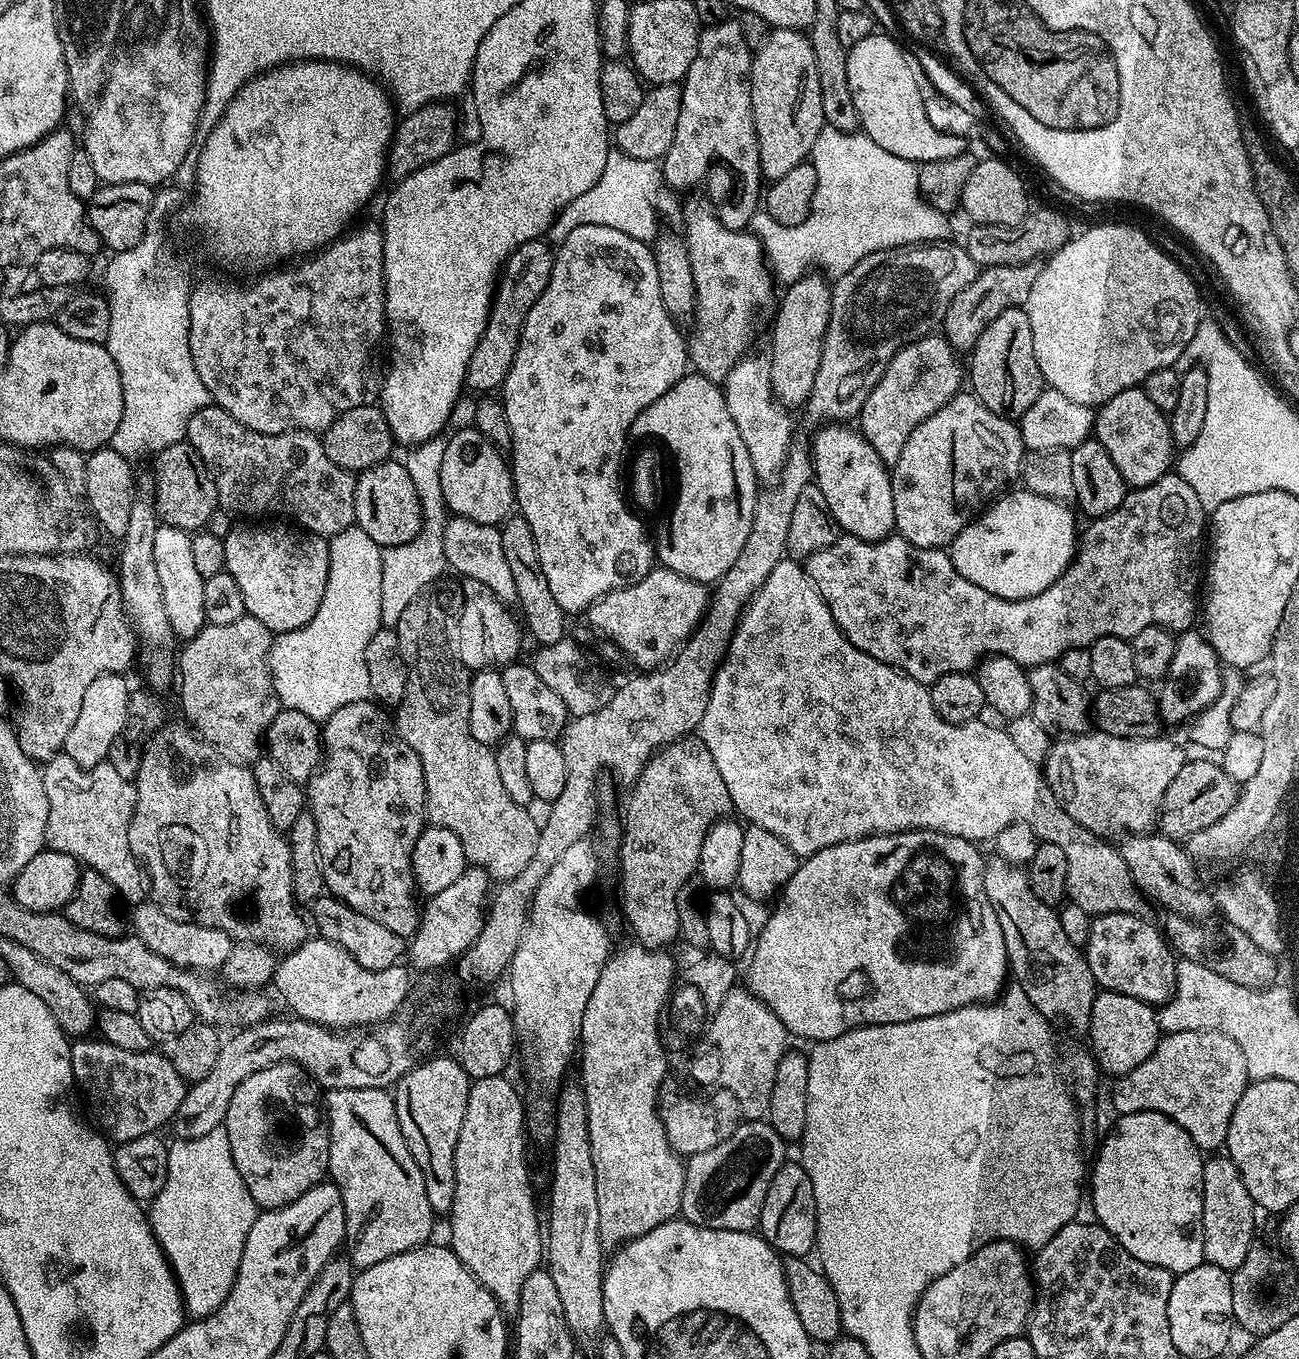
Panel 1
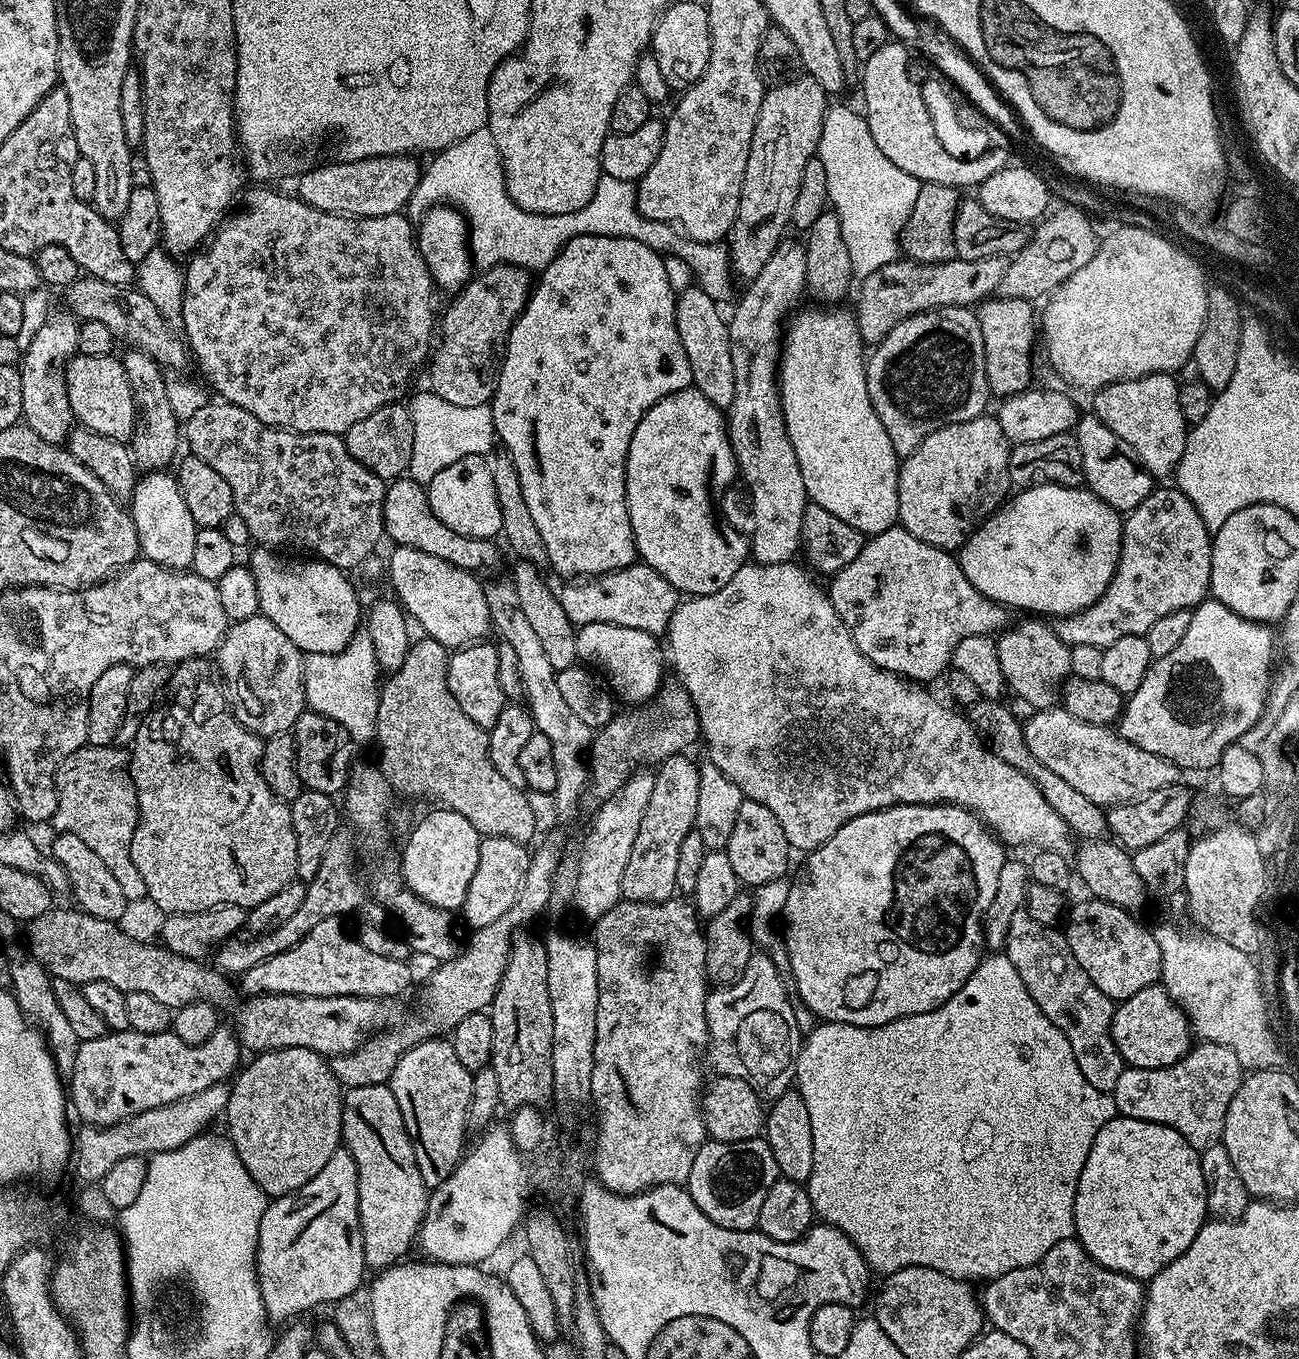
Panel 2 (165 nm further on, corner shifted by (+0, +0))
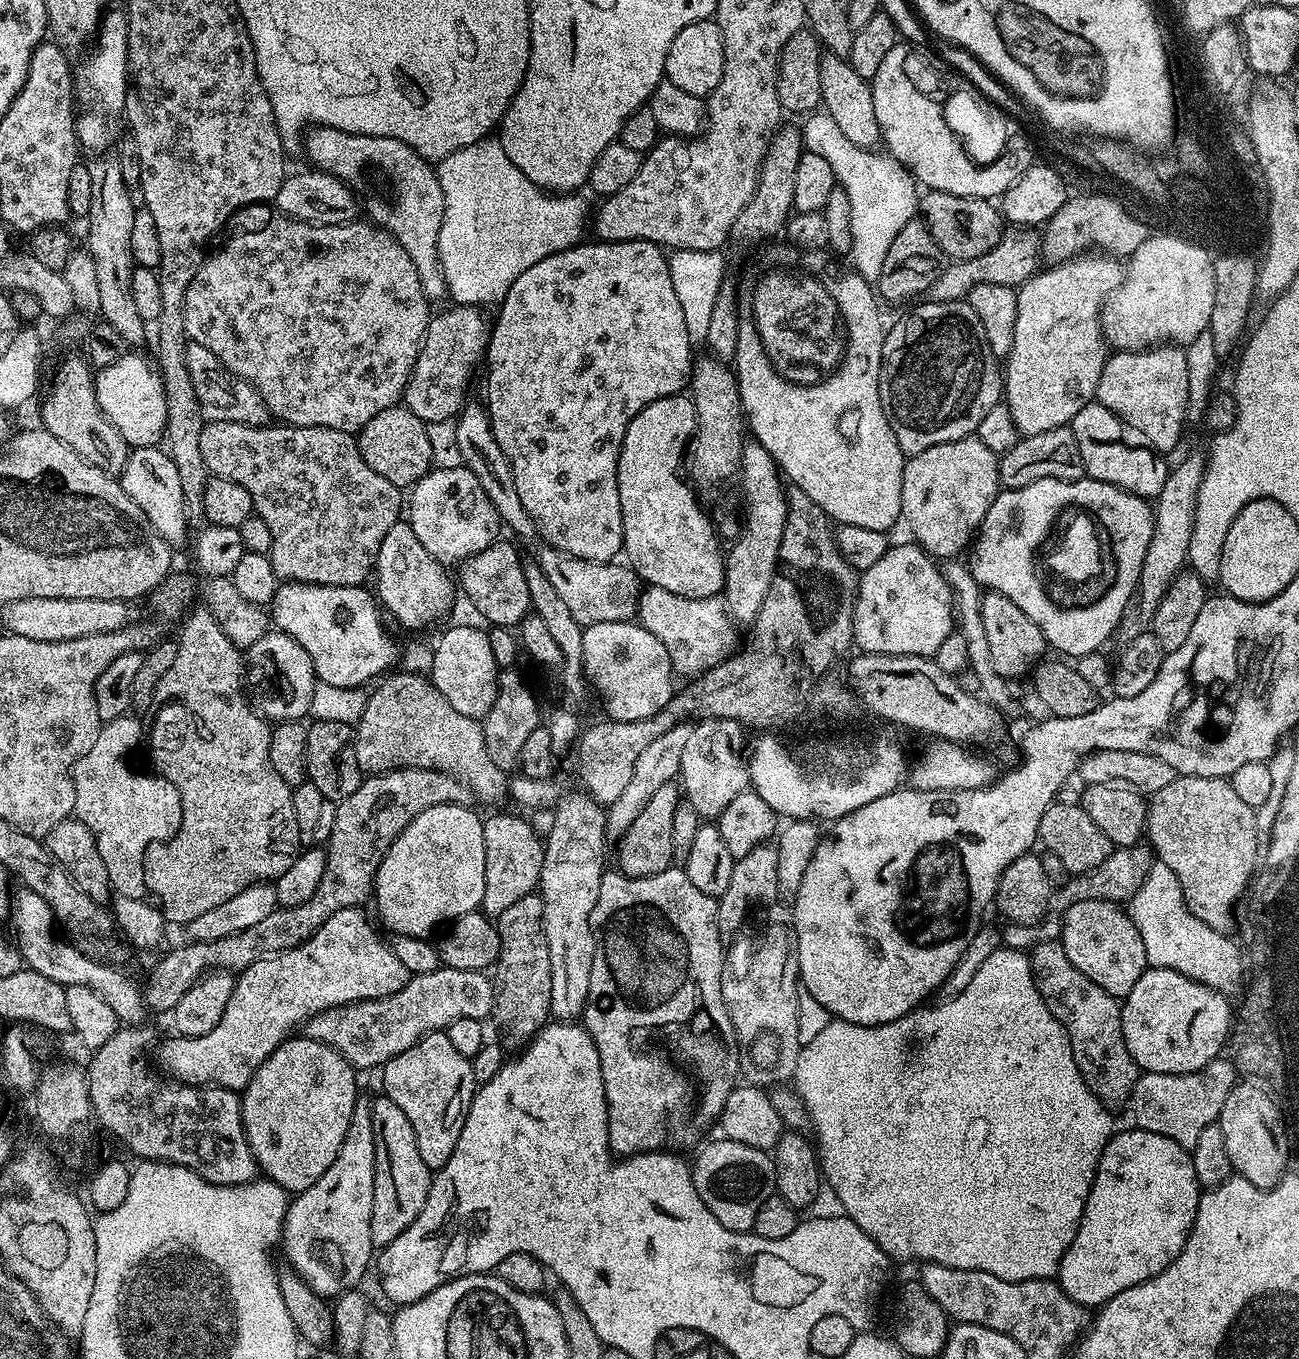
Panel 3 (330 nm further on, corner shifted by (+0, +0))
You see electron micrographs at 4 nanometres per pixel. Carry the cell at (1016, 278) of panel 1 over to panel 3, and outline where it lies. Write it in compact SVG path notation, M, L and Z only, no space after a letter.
M1083 197L1069 198L1048 221L1042 232L1042 248L1045 253L1048 252L1056 262L1063 262L1072 259L1073 256L1079 256L1091 244L1098 244L1105 253L1111 254L1117 258L1130 258L1146 242L1144 238L1144 228L1136 221L1129 219L1121 212L1121 207L1113 203L1113 198L1107 199L1085 199Z

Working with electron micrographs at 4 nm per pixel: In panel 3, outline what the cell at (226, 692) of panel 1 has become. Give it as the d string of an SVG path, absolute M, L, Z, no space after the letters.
M270 630L262 638L258 638L254 646L247 648L246 664L246 680L250 685L255 707L269 721L303 721L309 715L310 702L314 698L318 681L310 654L306 654L306 650L302 650L302 646L294 642L294 638L282 631Z

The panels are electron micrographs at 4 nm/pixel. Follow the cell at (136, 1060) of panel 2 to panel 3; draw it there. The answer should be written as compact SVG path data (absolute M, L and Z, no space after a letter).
M347 908L346 910L338 910L338 914L334 914L330 918L326 918L326 922L322 922L322 926L316 933L306 942L302 942L298 946L294 946L290 950L280 952L277 956L267 956L262 962L254 962L254 966L250 966L246 971L236 976L236 985L234 986L234 994L230 994L230 1002L226 1002L226 1010L222 1010L222 1019L218 1022L218 1026L214 1026L214 1030L210 1030L210 1034L202 1034L201 1036L181 1036L173 1035L173 1040L168 1040L164 1044L164 1064L168 1067L167 1075L175 1078L182 1084L195 1084L197 1086L211 1086L213 1088L230 1088L233 1090L243 1090L250 1078L254 1078L254 1074L258 1070L258 1066L262 1066L262 1062L271 1054L276 1047L284 1040L289 1039L293 1035L292 1032L296 1027L307 1025L313 1016L319 1015L327 1008L342 1006L343 1004L357 1004L360 1000L377 1000L378 998L386 998L390 994L398 994L406 986L406 982L410 978L410 973L406 970L406 966L402 966L402 962L398 962L398 954L395 947L391 943L388 944L372 929L372 924L363 916L360 908Z

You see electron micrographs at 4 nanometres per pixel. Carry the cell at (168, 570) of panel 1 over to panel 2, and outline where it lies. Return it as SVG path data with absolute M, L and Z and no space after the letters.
M171 471L144 472L136 481L130 501L132 521L138 534L140 551L143 559L154 562L163 568L173 570L191 569L194 562L194 534L197 527L194 518L190 518L190 510L186 506L186 498L182 498L182 490L178 486L175 475Z

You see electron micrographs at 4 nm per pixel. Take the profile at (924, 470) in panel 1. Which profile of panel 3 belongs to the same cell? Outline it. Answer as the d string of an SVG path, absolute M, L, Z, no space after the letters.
M975 434L963 436L954 442L930 446L930 450L922 450L922 454L905 459L900 515L903 523L908 523L908 528L912 531L911 539L929 556L941 561L951 561L960 556L958 554L964 547L967 549L973 543L976 533L980 531L981 522L986 518L1001 488L997 453L992 452L990 446L986 446L986 442L982 442Z

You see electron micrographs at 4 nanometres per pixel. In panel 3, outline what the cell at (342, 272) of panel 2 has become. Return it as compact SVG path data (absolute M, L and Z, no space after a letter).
M279 219L270 221L257 232L244 232L234 237L225 248L218 249L213 256L211 253L205 259L198 274L194 274L194 282L190 282L186 290L186 336L191 343L206 346L206 350L211 350L234 374L250 382L254 390L262 394L269 413L277 421L294 427L329 427L331 430L359 433L366 422L374 418L374 414L382 414L382 410L397 407L401 403L404 387L408 385L412 367L420 353L424 331L428 329L429 297L422 290L422 282L418 278L418 270L414 270L410 254L406 254L400 243L383 228L368 222L305 224L303 220Z

